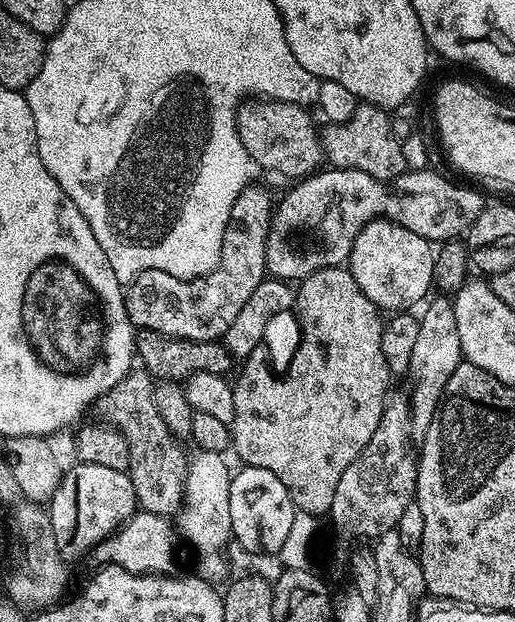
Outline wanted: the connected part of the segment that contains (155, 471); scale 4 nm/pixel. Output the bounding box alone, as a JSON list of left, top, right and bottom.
[99,367,190,518]

